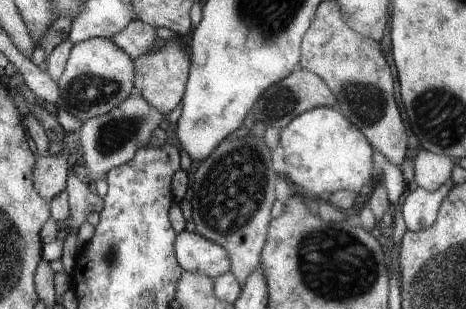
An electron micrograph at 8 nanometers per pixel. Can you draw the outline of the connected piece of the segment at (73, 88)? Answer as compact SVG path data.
M95 37L72 46L64 73L56 81L62 108L82 123L108 114L131 96L134 88L134 64L124 50L108 38Z

